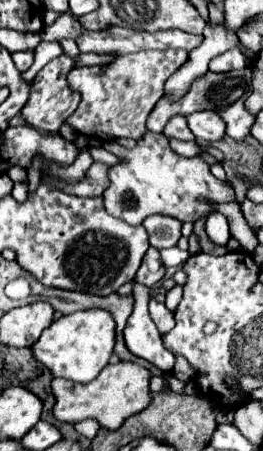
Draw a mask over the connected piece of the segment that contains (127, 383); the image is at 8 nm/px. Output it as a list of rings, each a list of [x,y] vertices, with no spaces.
[[[119,361],[109,363],[91,383],[73,383],[67,379],[53,379],[51,389],[55,395],[53,415],[63,423],[79,423],[85,419],[95,419],[105,429],[119,429],[127,417],[145,409],[151,401],[149,397],[149,377],[151,373],[135,363]]]

